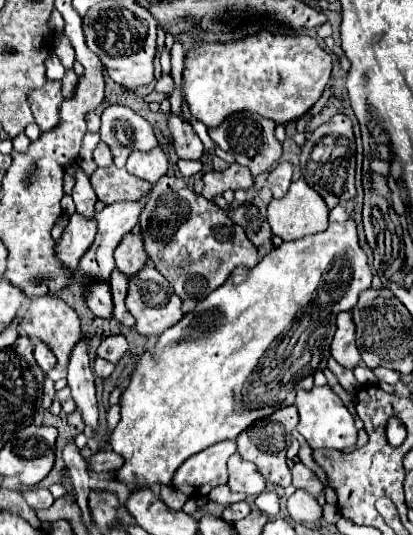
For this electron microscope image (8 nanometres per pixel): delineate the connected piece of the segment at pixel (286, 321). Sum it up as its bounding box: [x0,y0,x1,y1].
[110,206,372,490]

